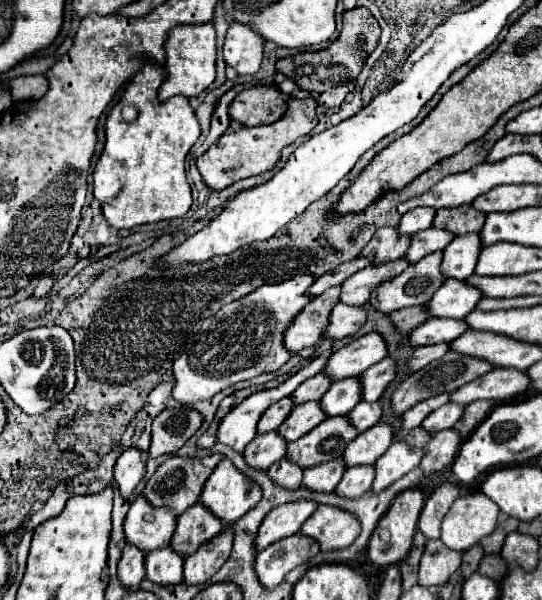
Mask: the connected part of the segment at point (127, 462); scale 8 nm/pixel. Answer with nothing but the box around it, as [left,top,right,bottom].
[114,448,146,500]

